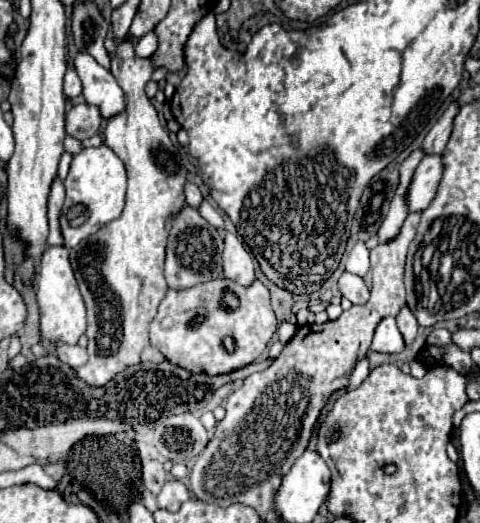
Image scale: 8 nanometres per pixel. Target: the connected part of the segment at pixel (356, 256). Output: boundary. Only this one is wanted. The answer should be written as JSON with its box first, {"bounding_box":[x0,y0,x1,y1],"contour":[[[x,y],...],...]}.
{"bounding_box":[346,241,370,277],"contour":[[[358,241],[354,245],[354,249],[350,251],[348,255],[348,261],[346,261],[346,271],[348,273],[354,273],[354,275],[360,275],[364,277],[368,271],[370,271],[370,259],[368,259],[368,249],[362,241]]]}

